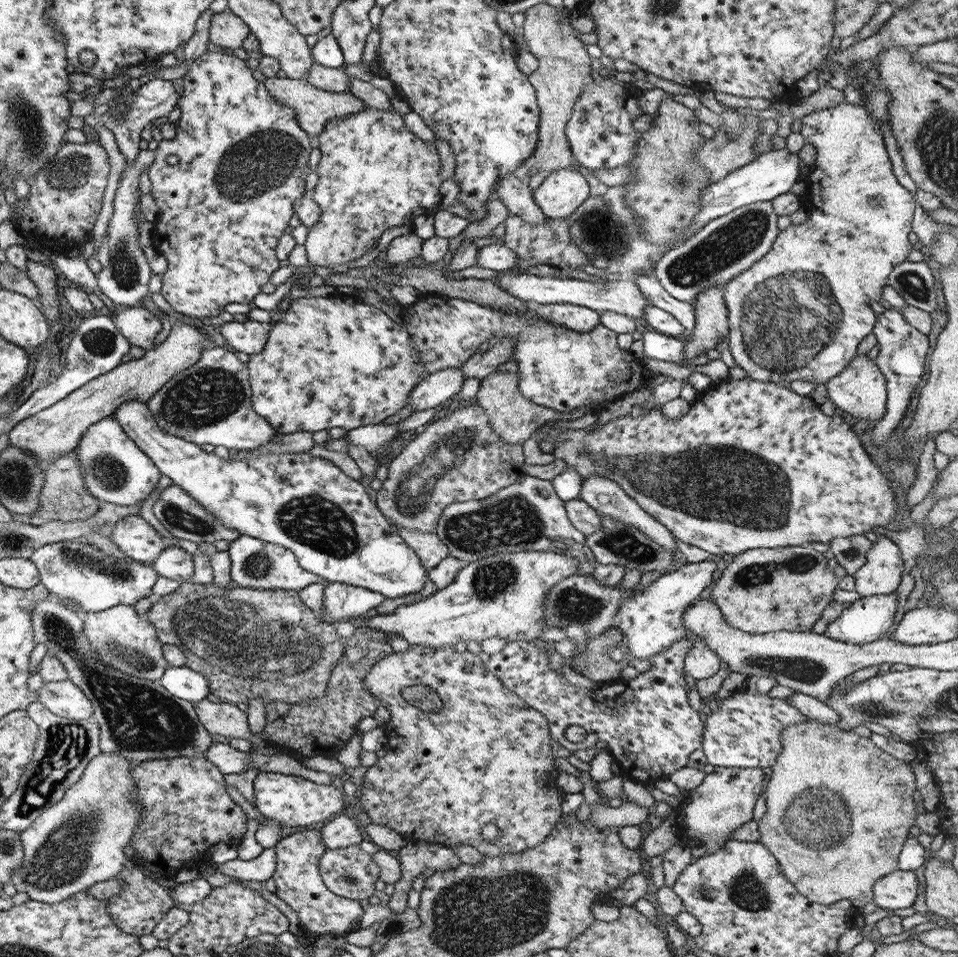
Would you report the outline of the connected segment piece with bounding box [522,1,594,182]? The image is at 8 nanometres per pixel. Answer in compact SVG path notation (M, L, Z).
M544 1L526 9L522 26L525 43L531 54L534 54L540 66L529 75L529 81L535 88L537 106L541 110L539 123L539 144L533 156L522 162L529 172L526 182L532 175L541 171L562 170L571 168L572 152L565 136L566 124L570 121L573 105L580 99L584 85L594 81L592 78L591 57L586 51L586 44L578 39L578 31L572 26L571 19L564 16L561 7L554 7Z

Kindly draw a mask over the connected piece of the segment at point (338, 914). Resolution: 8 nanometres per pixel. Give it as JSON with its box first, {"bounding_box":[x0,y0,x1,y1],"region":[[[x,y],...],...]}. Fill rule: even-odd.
{"bounding_box":[271,830,365,939],"region":[[[305,830],[289,835],[280,840],[275,850],[277,866],[271,876],[276,884],[275,893],[296,911],[308,937],[313,939],[326,934],[344,937],[348,932],[358,930],[365,911],[362,903],[334,894],[319,874],[321,856],[326,850],[320,838],[320,830]]]}

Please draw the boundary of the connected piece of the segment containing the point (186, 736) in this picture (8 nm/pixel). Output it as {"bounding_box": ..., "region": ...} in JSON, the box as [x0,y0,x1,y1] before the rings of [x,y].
{"bounding_box":[31,599,212,760],"region":[[[53,599],[40,600],[31,610],[33,638],[54,656],[71,680],[93,706],[99,729],[100,750],[120,754],[126,760],[147,760],[205,756],[212,746],[211,734],[201,724],[194,704],[172,696],[159,681],[126,675],[99,662],[98,654],[84,633],[84,616]]]}

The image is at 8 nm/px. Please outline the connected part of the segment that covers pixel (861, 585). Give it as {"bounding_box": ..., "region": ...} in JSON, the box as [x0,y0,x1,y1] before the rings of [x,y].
{"bounding_box":[854,535,904,596],"region":[[[881,535],[868,549],[864,565],[854,574],[855,591],[861,596],[888,595],[903,586],[904,559],[898,546]]]}

